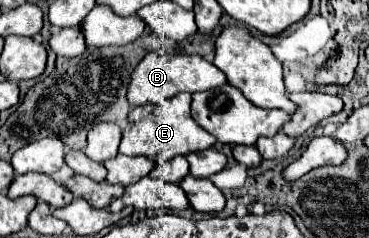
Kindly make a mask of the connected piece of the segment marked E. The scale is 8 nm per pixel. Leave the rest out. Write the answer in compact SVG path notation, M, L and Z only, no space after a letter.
M179 93L159 105L139 105L129 113L129 125L123 131L119 153L123 155L145 155L153 159L173 159L175 155L187 155L203 151L215 145L215 137L203 131L195 119L191 119L191 95Z

